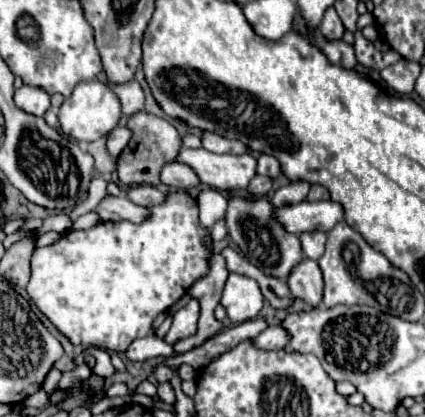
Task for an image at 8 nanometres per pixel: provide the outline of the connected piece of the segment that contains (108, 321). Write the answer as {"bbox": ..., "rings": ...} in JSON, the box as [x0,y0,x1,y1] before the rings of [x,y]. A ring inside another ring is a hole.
{"bbox":[26,191,210,353],"rings":[[[176,191],[168,193],[168,199],[158,207],[150,207],[150,211],[152,217],[140,225],[132,225],[130,221],[100,221],[86,231],[66,231],[54,245],[36,247],[32,255],[32,277],[26,291],[52,325],[74,345],[106,347],[106,351],[116,353],[126,351],[134,339],[152,333],[156,315],[172,307],[194,281],[208,273],[210,251],[204,247],[208,231],[198,223],[196,201],[188,193]]]}

